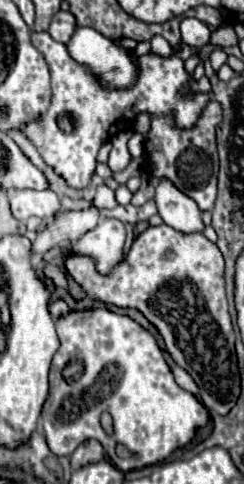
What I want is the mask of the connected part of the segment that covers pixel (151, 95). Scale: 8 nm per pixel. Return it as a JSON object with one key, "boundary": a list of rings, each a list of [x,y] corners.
{"boundary":[[[32,31],[32,45],[44,55],[50,75],[52,75],[52,103],[50,109],[30,119],[22,133],[34,143],[42,159],[56,169],[58,175],[66,179],[70,187],[82,189],[88,185],[94,169],[96,169],[96,153],[100,145],[116,131],[124,131],[126,123],[132,125],[134,117],[142,111],[148,111],[150,115],[164,115],[174,113],[178,127],[192,127],[208,103],[210,95],[196,93],[194,99],[182,97],[178,91],[182,87],[192,85],[192,77],[184,71],[184,61],[176,55],[162,59],[154,53],[138,57],[140,63],[140,77],[132,89],[116,89],[106,91],[98,85],[98,81],[90,75],[90,71],[82,65],[78,65],[70,55],[64,43],[54,41],[46,31],[36,33]]]}

